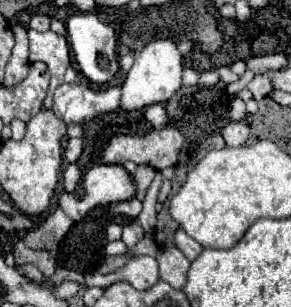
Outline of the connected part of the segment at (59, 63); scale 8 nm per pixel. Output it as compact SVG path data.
M28 30L28 40L30 40L30 62L42 60L48 64L48 70L52 74L48 96L44 100L44 108L52 106L52 94L58 84L64 82L64 72L70 66L70 50L68 42L64 36L48 30L48 32L36 32Z

